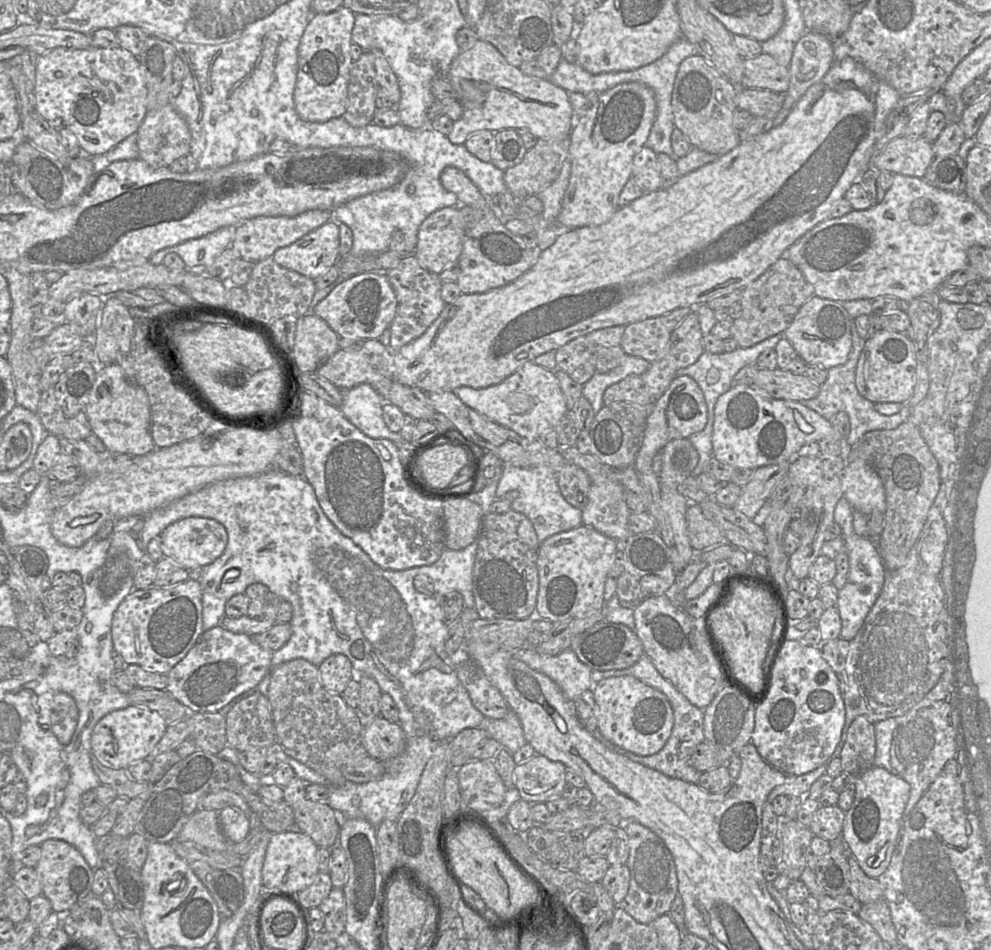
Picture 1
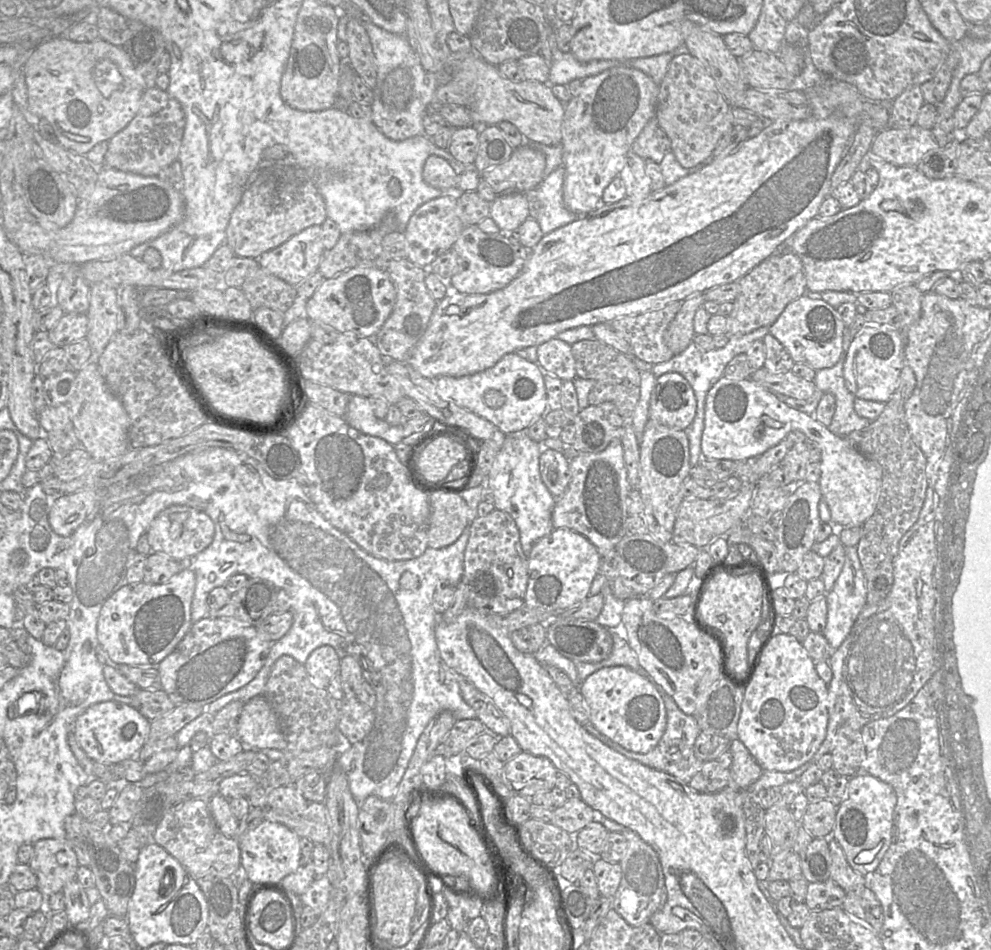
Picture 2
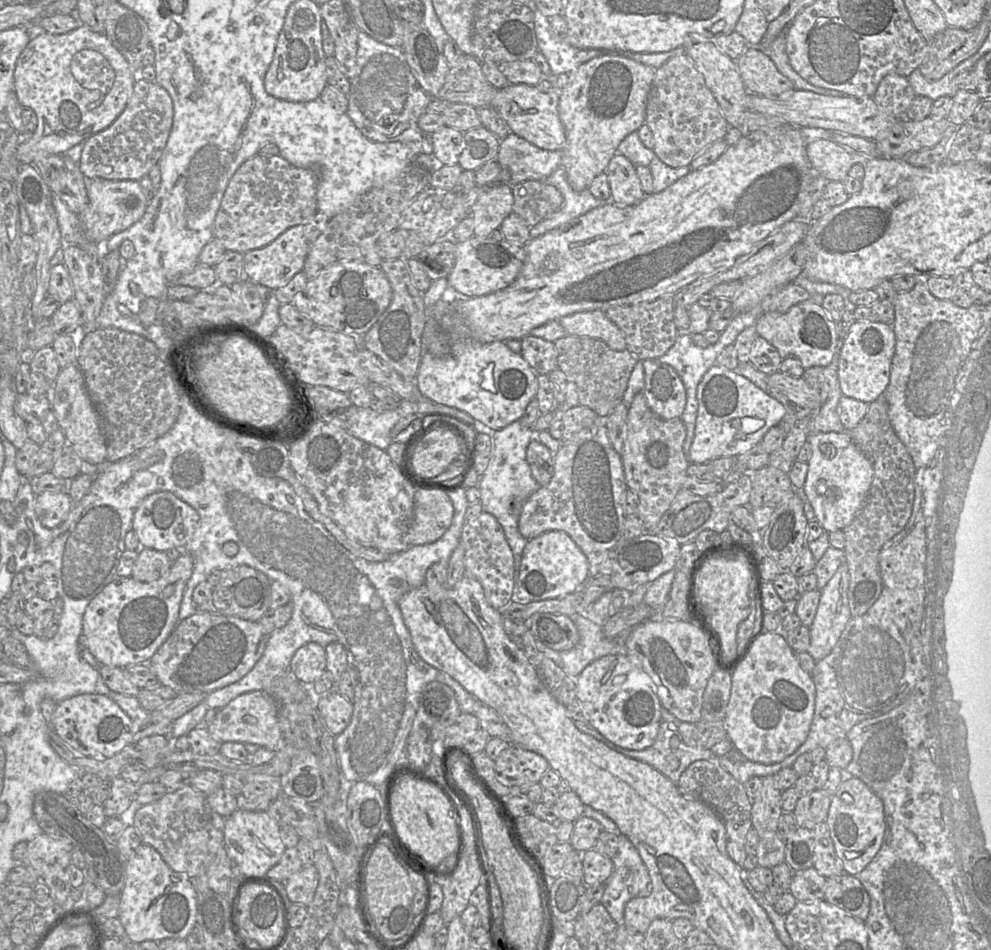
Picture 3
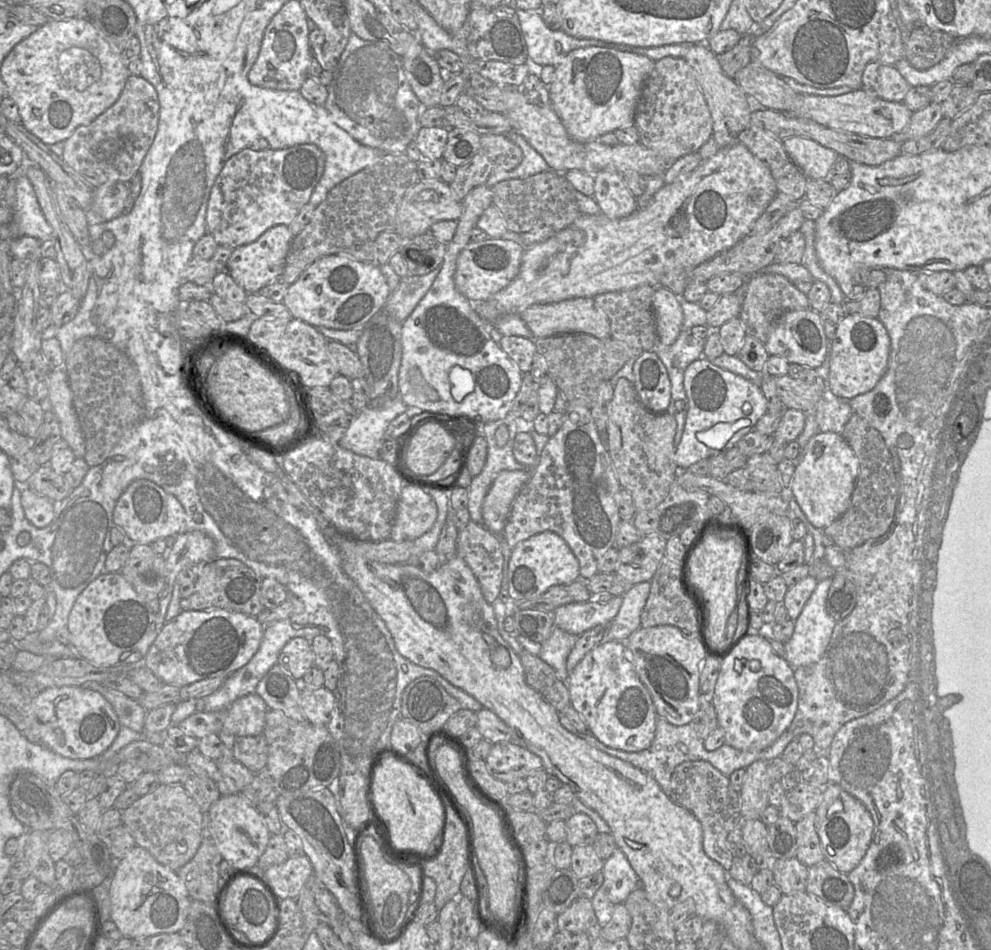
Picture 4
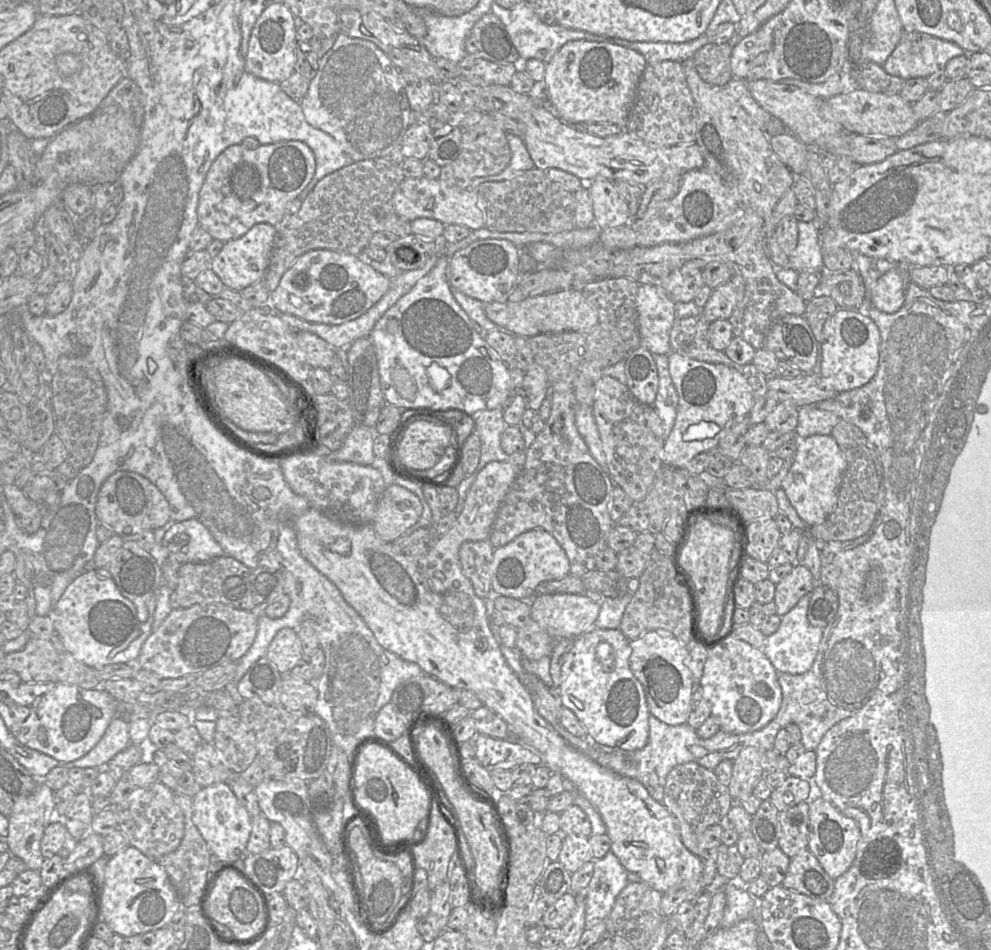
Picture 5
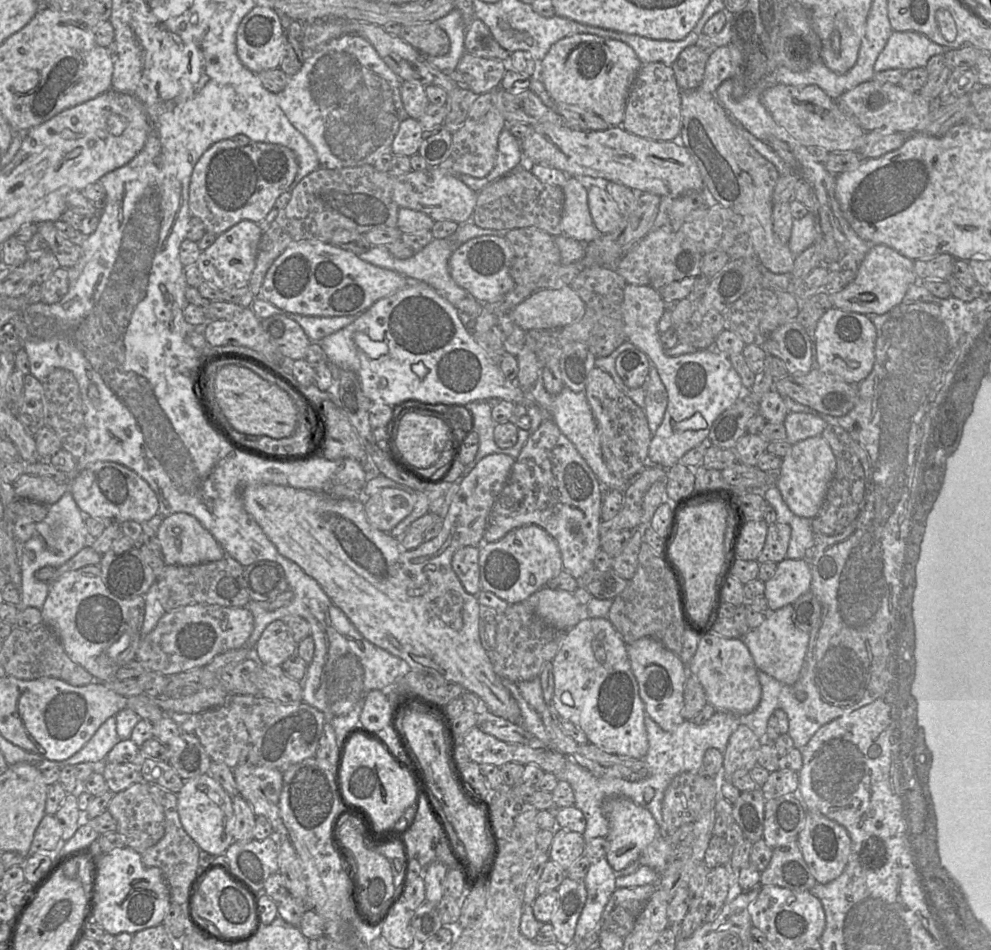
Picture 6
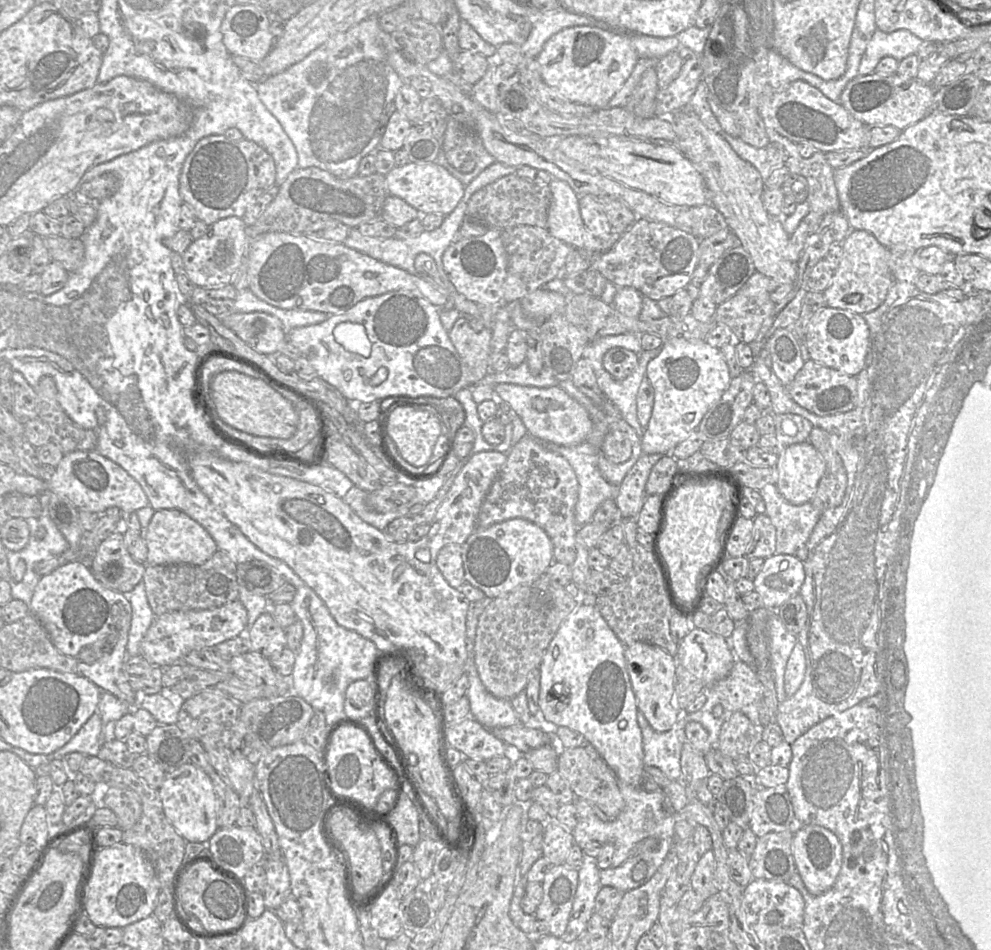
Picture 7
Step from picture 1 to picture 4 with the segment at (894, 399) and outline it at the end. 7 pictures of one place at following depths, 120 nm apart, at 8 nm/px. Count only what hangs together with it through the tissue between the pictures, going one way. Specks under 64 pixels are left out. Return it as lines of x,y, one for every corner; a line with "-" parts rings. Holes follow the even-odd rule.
847,314
839,323
830,341
830,369
826,391
840,399
849,400
871,391
887,370
890,338
877,317

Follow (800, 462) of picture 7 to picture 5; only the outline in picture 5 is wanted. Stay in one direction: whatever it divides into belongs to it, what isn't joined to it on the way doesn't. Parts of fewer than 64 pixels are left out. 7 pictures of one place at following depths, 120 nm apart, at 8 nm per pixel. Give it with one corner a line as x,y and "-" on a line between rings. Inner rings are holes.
812,435
798,439
793,464
781,488
808,527
823,523
835,509
846,466
845,456
831,435

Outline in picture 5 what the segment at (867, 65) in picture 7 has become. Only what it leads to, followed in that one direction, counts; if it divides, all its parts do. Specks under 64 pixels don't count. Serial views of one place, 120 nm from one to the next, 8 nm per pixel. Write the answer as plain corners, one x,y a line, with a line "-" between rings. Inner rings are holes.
904,31
882,67
888,74
904,80
918,77
926,79
934,72
944,69
950,59
965,54
967,53
953,42
925,33

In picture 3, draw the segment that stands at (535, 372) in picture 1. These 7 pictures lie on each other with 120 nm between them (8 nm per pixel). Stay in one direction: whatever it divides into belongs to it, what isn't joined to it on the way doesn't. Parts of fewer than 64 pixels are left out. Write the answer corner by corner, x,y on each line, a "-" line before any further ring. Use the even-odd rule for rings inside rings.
463,337
456,339
453,343
451,343
450,352
445,356
433,356
431,354
424,353
420,362
418,373
416,375
416,383
419,391
425,398
435,403
461,410
469,414
475,421
481,422
492,430
502,429
510,423
519,420
523,416
529,402
535,398
538,388
537,374
529,367
528,363
524,360
520,353
511,351
511,349
509,349
509,347
507,347
506,344
502,341
483,343
474,339
473,337

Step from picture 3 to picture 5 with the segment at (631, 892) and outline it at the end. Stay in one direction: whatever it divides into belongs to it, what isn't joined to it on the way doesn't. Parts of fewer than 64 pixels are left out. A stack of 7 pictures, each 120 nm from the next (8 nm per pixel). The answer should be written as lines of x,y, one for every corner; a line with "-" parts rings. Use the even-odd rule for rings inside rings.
613,852
594,861
593,876
585,890
585,929
608,918
617,896
627,884
628,871

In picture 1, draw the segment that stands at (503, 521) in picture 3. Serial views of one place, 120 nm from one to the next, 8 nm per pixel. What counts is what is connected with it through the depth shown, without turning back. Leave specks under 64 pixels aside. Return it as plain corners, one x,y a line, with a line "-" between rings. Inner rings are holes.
503,464
502,476
496,489
496,498
504,497
510,491
518,491
517,498
510,501
511,510
525,515
533,524
539,542
546,538
582,525
582,510
569,504
560,492
555,471
549,467
524,468

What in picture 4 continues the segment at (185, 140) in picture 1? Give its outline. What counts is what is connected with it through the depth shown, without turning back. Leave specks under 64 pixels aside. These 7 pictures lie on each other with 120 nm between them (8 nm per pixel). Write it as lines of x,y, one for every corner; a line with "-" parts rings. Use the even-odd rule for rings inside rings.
130,75
117,101
87,125
78,127
63,143
61,158
94,189
116,182
128,184
140,170
159,123
155,87
142,76

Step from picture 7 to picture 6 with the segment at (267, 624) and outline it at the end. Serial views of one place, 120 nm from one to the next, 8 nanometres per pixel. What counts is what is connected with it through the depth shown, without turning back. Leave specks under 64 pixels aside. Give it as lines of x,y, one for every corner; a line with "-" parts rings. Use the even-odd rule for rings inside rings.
275,620
265,628
253,648
253,657
249,659
257,659
263,665
281,666
290,656
296,654
297,645
286,624
282,620

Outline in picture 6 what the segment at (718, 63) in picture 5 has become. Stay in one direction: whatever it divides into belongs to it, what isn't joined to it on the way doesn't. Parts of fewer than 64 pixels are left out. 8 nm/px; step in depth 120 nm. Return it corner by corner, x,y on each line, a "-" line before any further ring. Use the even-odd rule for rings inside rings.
696,44
685,48
671,65
679,88
692,90
701,84
706,63
711,51
706,51

